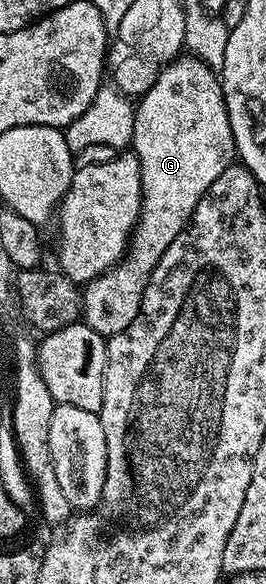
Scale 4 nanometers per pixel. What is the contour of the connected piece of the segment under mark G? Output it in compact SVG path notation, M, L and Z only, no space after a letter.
M179 56L165 66L152 88L137 99L134 111L134 140L132 153L140 164L140 180L142 181L142 215L138 217L138 225L130 235L130 244L126 253L110 270L103 272L99 278L85 283L81 291L82 313L86 325L103 336L119 334L136 320L140 312L140 304L144 300L146 286L150 282L150 273L156 264L168 252L172 240L180 236L180 232L190 223L192 212L196 212L196 204L216 184L216 176L224 172L236 158L232 124L228 120L228 108L224 104L224 92L219 75L208 64L193 56Z

